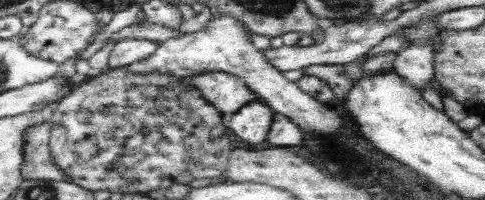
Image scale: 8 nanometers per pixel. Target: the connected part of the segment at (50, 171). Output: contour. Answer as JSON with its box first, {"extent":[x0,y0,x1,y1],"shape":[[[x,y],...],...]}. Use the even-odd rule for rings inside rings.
{"extent":[22,123,74,183],"shape":[[[50,123],[40,124],[28,132],[22,178],[27,180],[49,180],[49,182],[74,183],[74,180],[54,161],[50,151]]]}

